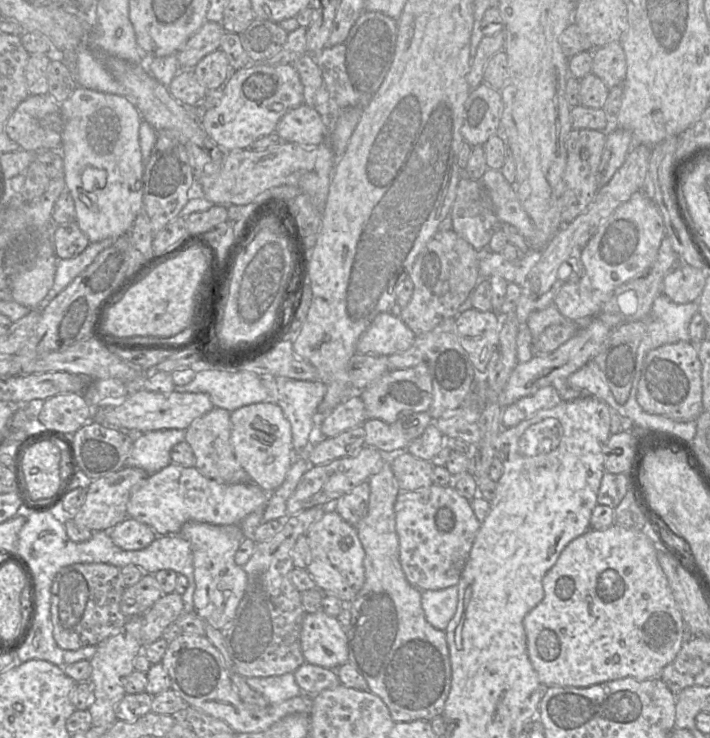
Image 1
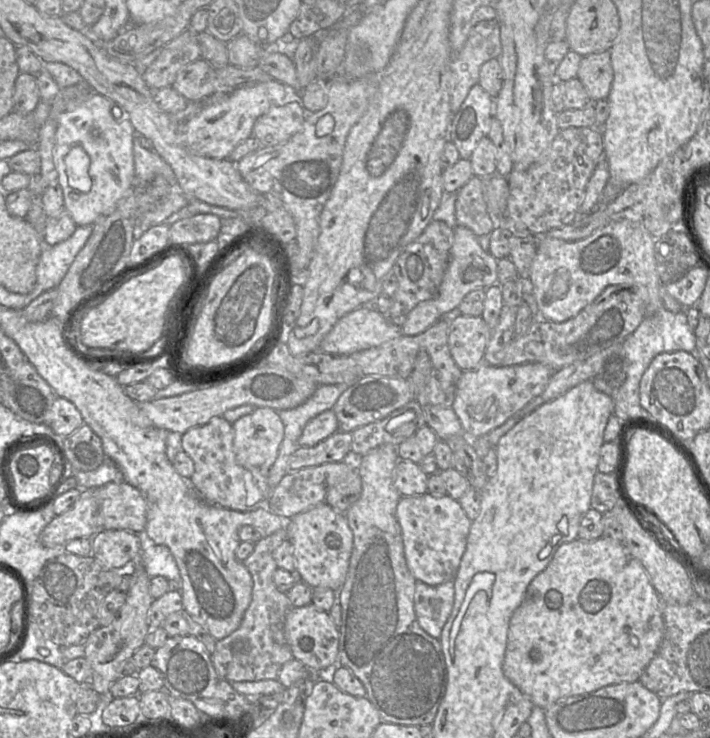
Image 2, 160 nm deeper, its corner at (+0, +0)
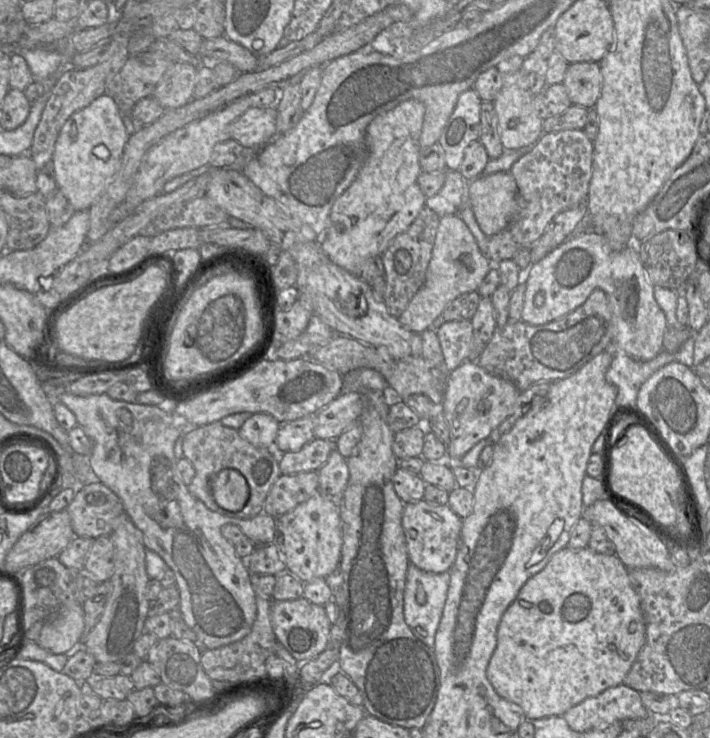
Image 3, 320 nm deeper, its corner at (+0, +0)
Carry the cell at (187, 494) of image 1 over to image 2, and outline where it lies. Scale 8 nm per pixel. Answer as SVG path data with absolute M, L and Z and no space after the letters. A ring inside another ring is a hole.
M111 482L94 489L100 507L101 529L145 532L147 503L140 491L126 482Z

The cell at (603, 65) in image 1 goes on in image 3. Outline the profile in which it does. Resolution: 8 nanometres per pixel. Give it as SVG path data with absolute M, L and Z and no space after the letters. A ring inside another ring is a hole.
M596 62L569 64L562 83L567 88L573 105L593 109L603 86L600 64Z

